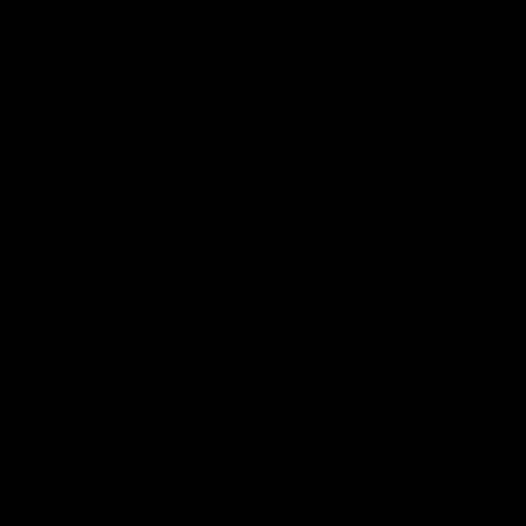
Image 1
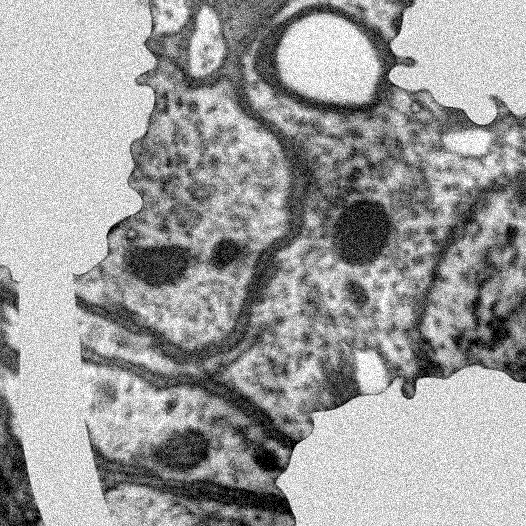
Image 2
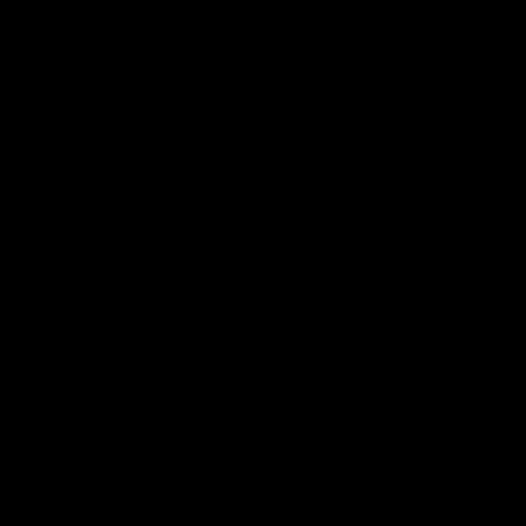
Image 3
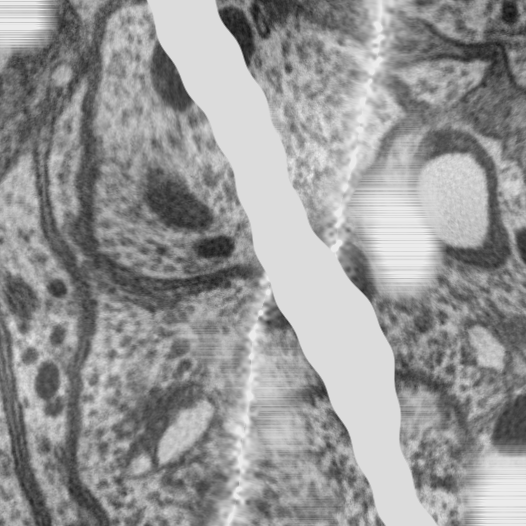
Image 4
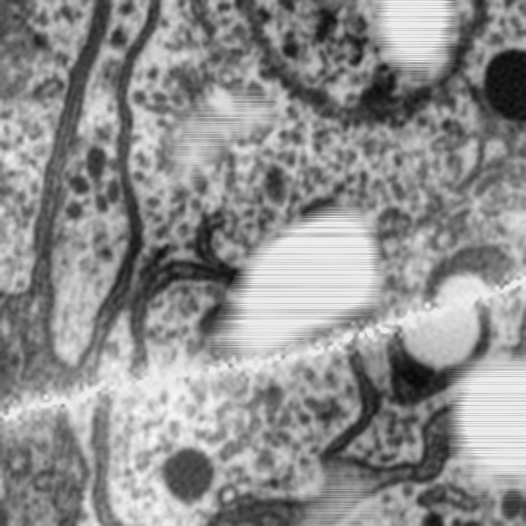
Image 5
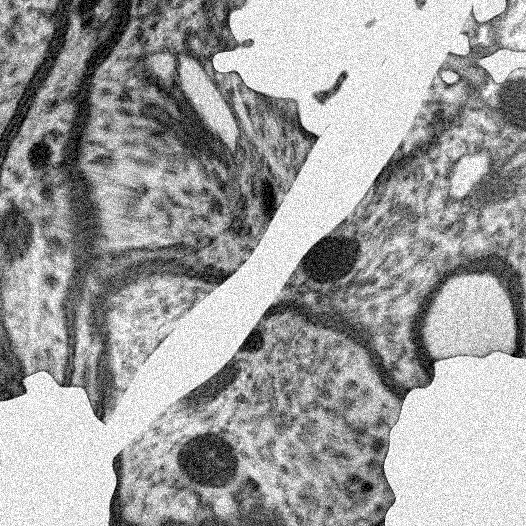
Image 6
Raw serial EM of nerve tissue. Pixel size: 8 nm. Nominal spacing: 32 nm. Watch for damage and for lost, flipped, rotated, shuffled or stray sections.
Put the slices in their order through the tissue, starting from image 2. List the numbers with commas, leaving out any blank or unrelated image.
2, 6, 4, 5

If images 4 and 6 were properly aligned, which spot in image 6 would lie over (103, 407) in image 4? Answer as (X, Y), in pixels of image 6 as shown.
(126, 135)

